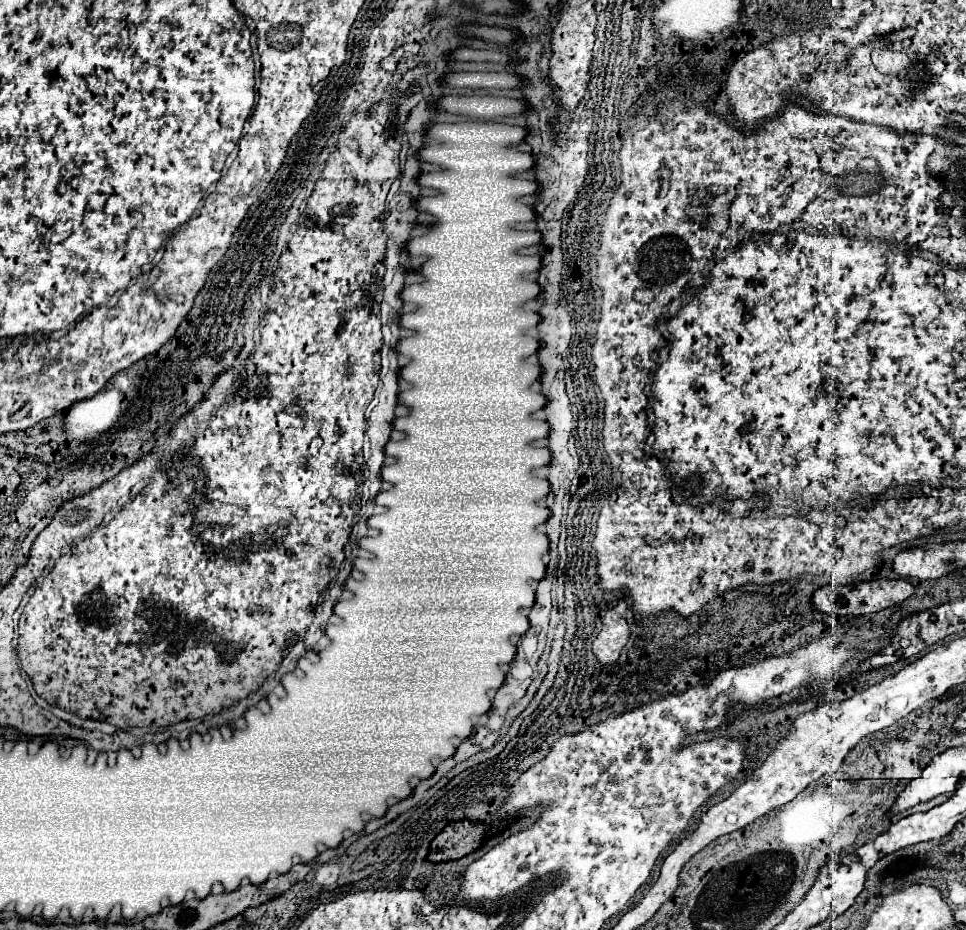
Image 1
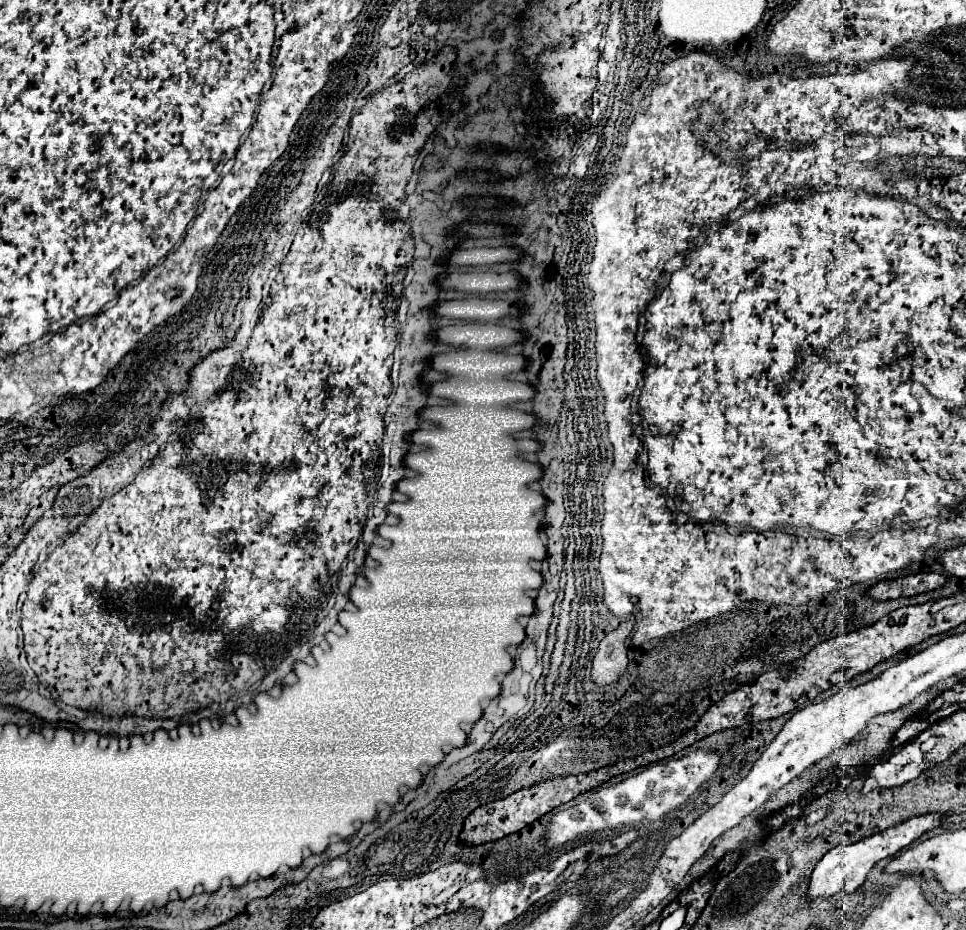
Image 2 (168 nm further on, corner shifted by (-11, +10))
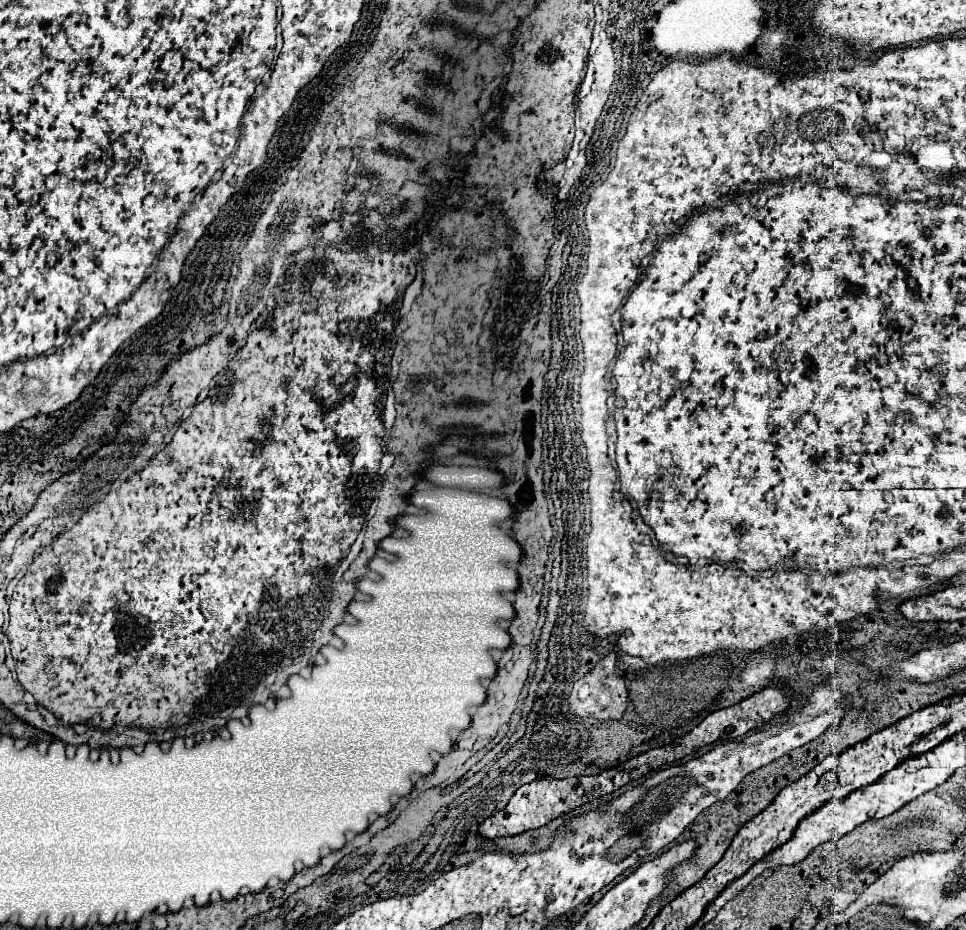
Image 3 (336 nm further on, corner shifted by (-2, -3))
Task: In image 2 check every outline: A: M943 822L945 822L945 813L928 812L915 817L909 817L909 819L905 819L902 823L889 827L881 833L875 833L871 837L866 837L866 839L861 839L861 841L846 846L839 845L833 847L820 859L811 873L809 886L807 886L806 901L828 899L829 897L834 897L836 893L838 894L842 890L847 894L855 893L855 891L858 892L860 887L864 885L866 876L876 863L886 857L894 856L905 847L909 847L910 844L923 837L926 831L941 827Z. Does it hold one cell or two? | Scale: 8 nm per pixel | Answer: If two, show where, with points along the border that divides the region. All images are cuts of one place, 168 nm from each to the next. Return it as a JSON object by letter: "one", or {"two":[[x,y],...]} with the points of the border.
{"A":"one"}

